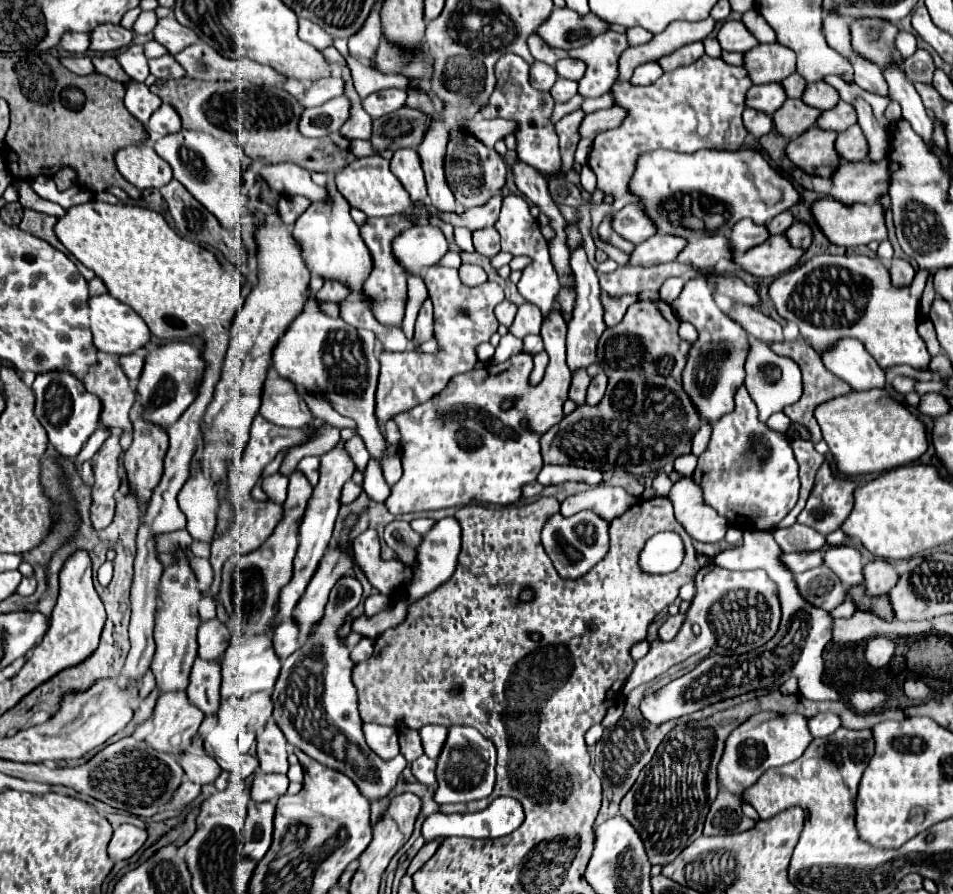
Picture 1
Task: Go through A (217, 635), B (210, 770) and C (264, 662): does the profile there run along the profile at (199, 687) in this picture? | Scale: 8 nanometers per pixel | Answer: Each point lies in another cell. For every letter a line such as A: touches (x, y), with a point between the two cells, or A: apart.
A: touches (207, 660)
B: apart
C: touches (220, 680)

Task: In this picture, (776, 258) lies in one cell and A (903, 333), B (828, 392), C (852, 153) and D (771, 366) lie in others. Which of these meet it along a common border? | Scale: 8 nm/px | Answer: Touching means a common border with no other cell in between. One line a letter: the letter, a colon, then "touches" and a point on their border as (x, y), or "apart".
A: touches (783, 272)
B: apart
C: apart
D: apart

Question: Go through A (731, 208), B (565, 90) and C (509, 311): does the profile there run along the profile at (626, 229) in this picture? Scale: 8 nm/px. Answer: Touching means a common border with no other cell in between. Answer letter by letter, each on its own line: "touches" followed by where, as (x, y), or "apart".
A: touches (649, 215)
B: apart
C: apart

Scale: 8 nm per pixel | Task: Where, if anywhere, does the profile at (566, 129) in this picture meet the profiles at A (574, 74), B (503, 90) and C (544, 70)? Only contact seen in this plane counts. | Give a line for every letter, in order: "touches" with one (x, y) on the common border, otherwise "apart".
A: apart
B: touches (559, 147)
C: apart

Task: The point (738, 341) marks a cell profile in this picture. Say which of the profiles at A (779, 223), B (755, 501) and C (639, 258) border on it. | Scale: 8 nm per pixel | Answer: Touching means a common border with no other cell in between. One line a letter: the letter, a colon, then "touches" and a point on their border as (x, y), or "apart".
A: apart
B: touches (732, 407)
C: apart

